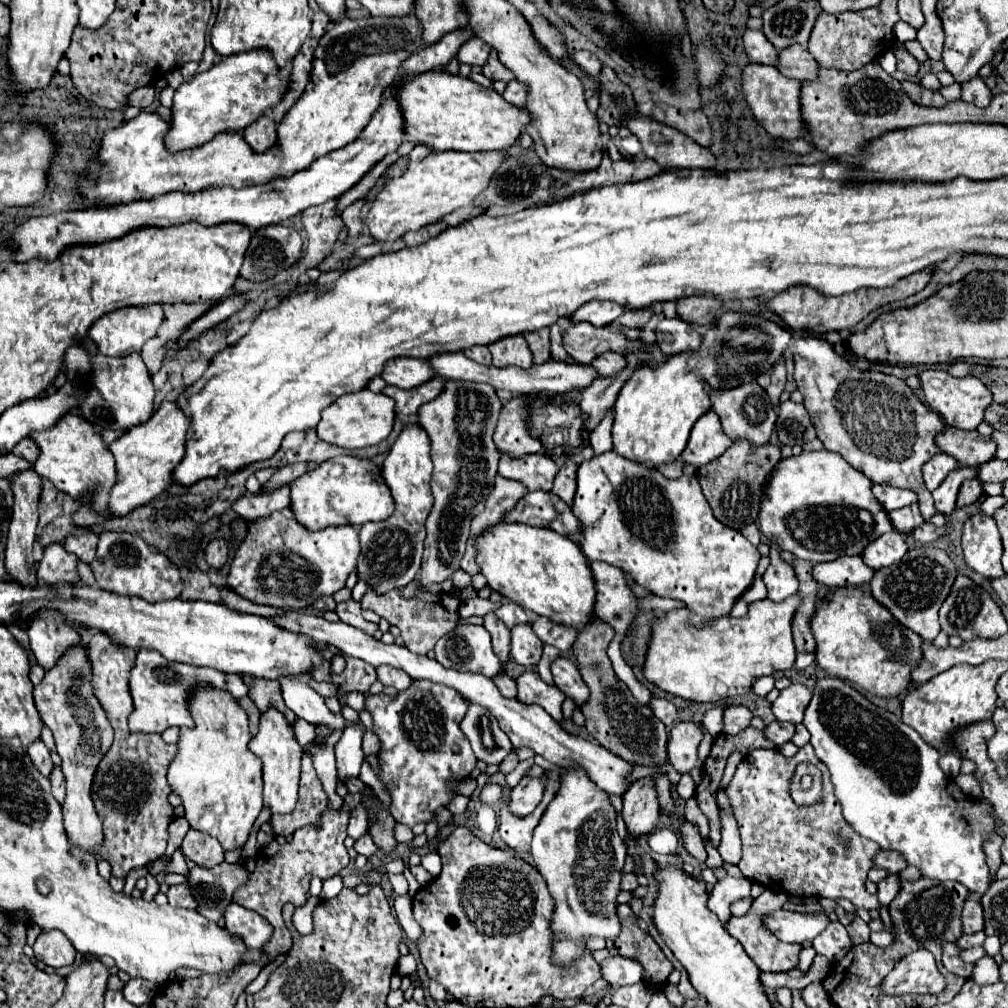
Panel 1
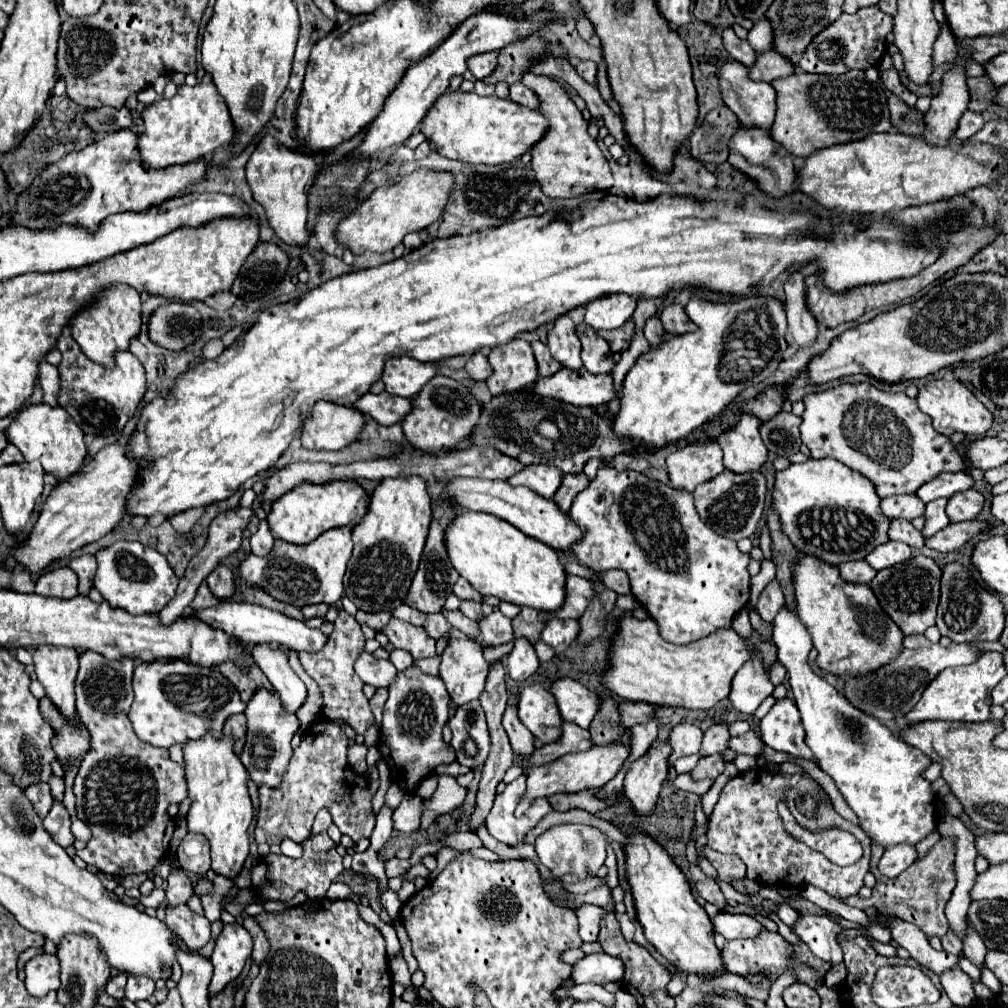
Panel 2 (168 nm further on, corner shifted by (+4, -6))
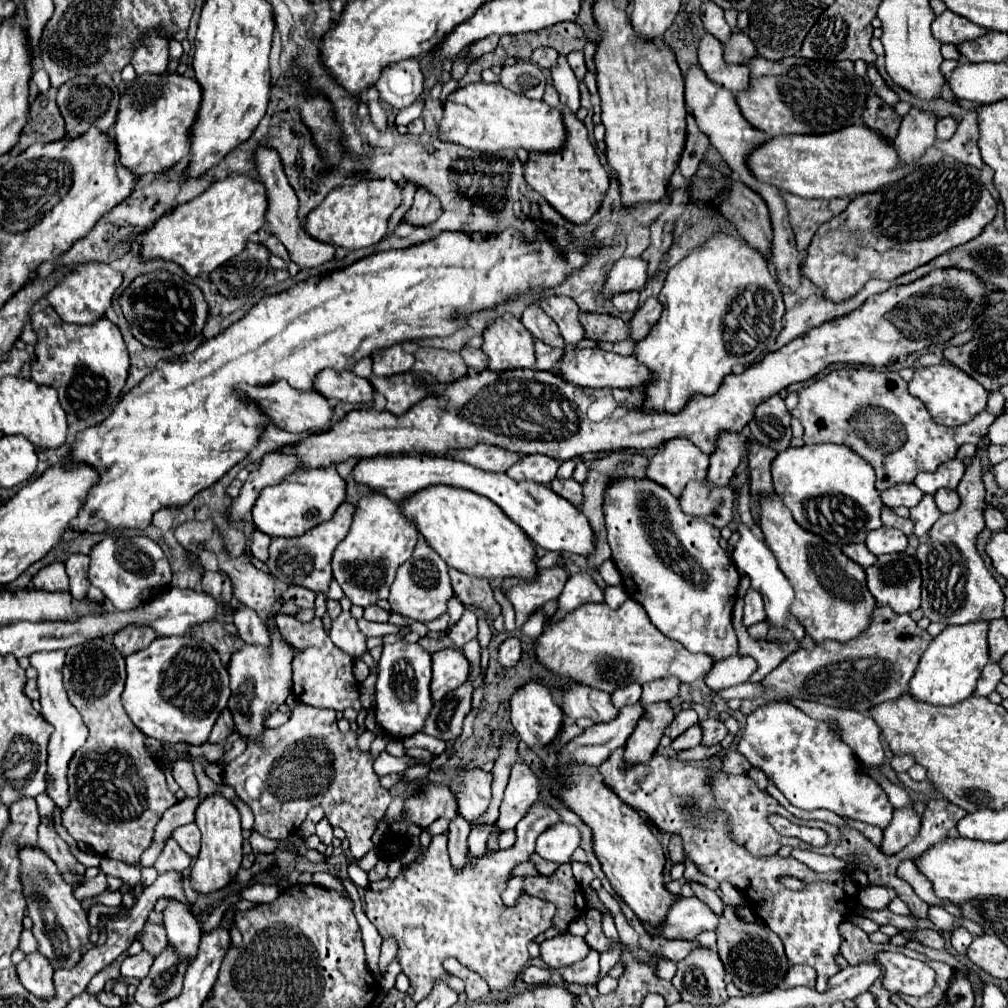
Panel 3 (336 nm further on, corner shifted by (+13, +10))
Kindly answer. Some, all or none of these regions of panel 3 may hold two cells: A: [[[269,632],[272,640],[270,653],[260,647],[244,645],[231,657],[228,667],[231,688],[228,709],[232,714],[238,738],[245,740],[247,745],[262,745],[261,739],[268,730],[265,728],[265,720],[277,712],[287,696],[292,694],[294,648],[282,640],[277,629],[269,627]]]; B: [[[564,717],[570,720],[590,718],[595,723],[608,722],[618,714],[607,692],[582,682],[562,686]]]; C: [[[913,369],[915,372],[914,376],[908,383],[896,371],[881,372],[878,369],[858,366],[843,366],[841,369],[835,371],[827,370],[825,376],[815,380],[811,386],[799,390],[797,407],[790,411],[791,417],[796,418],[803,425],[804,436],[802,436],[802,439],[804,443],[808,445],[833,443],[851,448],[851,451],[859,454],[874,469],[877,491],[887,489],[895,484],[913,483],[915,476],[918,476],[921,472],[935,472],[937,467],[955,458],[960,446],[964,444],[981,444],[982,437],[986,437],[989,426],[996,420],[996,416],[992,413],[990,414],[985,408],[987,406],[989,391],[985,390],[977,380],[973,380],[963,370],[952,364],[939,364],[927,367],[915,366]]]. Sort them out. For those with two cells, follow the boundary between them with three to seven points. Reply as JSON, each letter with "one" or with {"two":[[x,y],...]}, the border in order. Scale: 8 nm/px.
{"A":"one","B":"one","C":{"two":[[908,383],[907,389],[923,405],[930,417],[944,426],[969,422],[985,409]]}}

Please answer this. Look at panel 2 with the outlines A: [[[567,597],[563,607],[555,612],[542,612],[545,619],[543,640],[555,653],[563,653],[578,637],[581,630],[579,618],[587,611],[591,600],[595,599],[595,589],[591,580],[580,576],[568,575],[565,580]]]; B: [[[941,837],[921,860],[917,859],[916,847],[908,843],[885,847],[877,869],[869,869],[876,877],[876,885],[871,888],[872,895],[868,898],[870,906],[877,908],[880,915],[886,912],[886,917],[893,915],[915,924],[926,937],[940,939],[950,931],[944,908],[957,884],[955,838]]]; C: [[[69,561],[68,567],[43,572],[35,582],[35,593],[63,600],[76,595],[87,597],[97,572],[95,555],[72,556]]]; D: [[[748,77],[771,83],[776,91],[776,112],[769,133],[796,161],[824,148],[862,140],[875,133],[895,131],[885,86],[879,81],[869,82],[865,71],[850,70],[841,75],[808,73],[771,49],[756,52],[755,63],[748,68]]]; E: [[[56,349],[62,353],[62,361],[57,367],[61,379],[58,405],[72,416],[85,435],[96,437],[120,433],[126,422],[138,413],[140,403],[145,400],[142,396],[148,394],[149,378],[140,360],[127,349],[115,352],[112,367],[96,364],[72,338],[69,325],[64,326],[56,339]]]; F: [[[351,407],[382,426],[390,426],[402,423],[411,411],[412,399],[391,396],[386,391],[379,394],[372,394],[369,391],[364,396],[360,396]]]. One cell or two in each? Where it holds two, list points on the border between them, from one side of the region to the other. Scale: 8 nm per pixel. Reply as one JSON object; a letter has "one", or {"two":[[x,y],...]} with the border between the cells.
{"A":{"two":[[578,620],[552,617],[545,621]]},"B":{"two":[[917,859],[894,877],[887,877],[881,874],[878,869]]},"C":{"two":[[68,567],[77,576],[76,588],[78,594]]},"D":{"two":[[796,68],[791,74],[776,78],[770,82]]},"E":"one","F":"one"}

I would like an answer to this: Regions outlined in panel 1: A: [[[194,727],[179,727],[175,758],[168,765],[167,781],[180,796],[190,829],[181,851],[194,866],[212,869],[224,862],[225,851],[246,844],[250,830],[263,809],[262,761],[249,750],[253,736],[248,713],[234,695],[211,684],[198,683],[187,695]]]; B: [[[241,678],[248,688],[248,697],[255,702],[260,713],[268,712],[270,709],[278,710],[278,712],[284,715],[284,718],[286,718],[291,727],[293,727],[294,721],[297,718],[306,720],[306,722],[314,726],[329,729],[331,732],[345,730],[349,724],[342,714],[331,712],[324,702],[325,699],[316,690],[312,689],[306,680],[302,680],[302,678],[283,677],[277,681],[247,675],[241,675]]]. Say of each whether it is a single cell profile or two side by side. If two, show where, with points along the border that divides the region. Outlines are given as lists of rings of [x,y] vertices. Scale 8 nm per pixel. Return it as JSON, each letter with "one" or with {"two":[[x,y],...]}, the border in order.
{"A":{"two":[[190,829],[198,829],[209,833],[219,842],[224,851]]},"B":{"two":[[277,680],[280,684],[280,692],[284,704],[297,717]]}}

